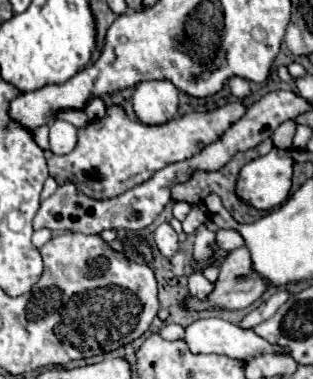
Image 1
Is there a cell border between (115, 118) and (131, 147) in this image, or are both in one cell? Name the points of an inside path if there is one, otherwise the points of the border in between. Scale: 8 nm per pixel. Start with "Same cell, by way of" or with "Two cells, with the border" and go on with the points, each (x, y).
Same cell, by way of (137, 136)

